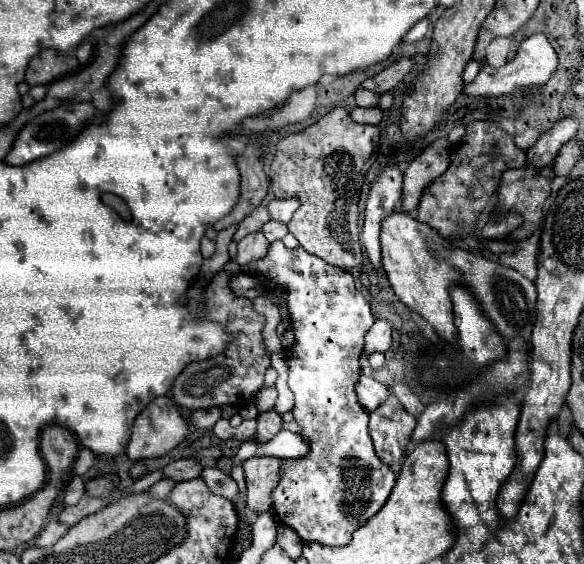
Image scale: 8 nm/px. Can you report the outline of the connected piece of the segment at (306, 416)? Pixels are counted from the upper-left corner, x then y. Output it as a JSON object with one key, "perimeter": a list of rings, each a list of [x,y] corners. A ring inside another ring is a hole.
{"perimeter":[[[275,241],[269,247],[269,253],[259,259],[255,271],[263,275],[267,281],[275,285],[285,285],[287,291],[287,307],[291,313],[291,323],[295,331],[295,345],[287,349],[287,363],[289,363],[289,387],[295,393],[295,409],[291,411],[295,421],[303,427],[301,437],[309,443],[311,453],[301,461],[287,459],[283,463],[283,477],[273,491],[273,509],[281,523],[295,529],[295,533],[305,543],[321,543],[327,547],[343,547],[351,541],[351,535],[357,527],[361,527],[371,515],[375,515],[391,495],[395,485],[393,471],[389,465],[381,463],[375,455],[367,423],[369,413],[357,401],[355,383],[359,381],[359,357],[363,353],[363,337],[365,331],[371,329],[375,317],[367,299],[357,291],[355,279],[349,271],[337,269],[327,261],[307,253],[303,247],[287,249],[283,241]]]}

